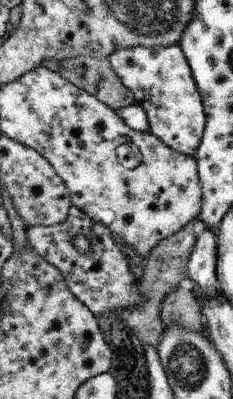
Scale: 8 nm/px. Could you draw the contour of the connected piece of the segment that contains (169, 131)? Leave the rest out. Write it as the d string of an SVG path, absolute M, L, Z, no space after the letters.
M179 44L159 48L121 48L108 57L115 74L121 78L133 94L138 106L144 108L149 118L150 133L172 150L194 157L205 132L205 108L203 107L196 83Z

